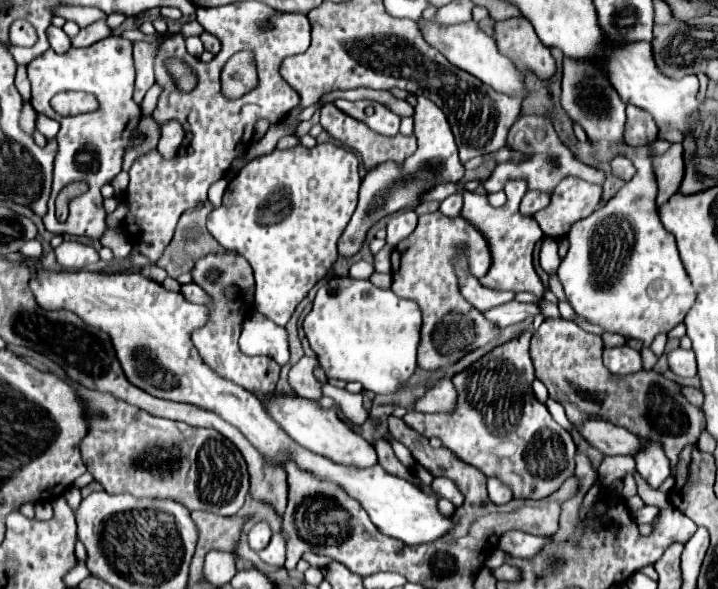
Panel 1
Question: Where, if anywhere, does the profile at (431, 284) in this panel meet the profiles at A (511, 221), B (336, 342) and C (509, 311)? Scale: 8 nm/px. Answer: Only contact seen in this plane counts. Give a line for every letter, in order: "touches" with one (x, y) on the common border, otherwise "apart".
A: touches (485, 238)
B: touches (420, 315)
C: touches (489, 320)

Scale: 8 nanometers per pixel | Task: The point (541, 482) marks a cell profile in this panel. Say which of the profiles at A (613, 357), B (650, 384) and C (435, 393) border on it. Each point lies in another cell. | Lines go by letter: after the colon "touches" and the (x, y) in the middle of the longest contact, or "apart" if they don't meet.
A: apart
B: touches (529, 356)
C: touches (443, 411)

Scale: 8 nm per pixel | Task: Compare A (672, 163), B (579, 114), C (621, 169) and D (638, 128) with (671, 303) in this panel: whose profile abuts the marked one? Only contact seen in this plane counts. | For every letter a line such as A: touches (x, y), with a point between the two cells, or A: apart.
A: touches (655, 180)
B: touches (613, 149)
C: touches (632, 165)
D: touches (635, 145)

